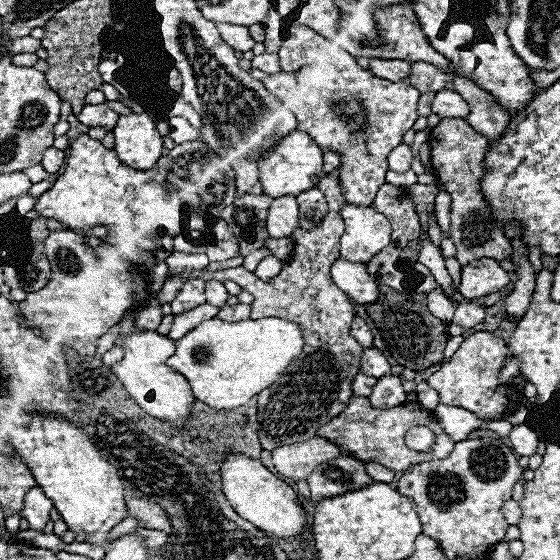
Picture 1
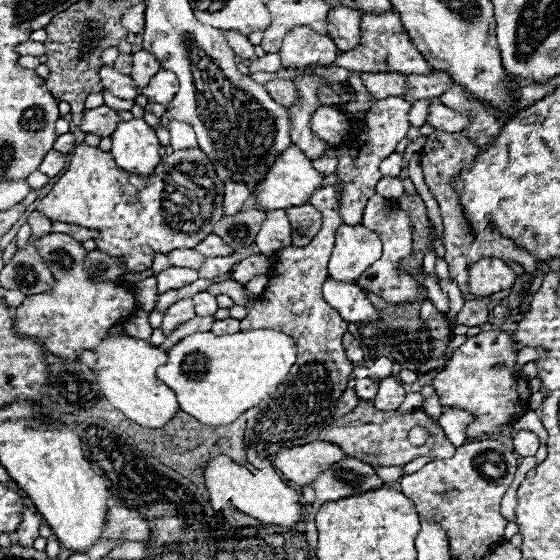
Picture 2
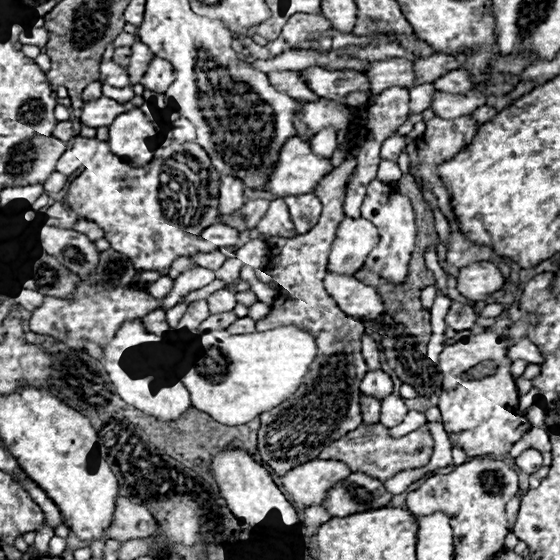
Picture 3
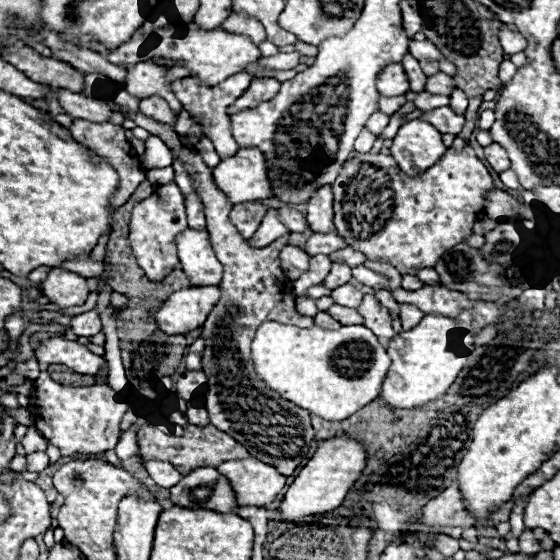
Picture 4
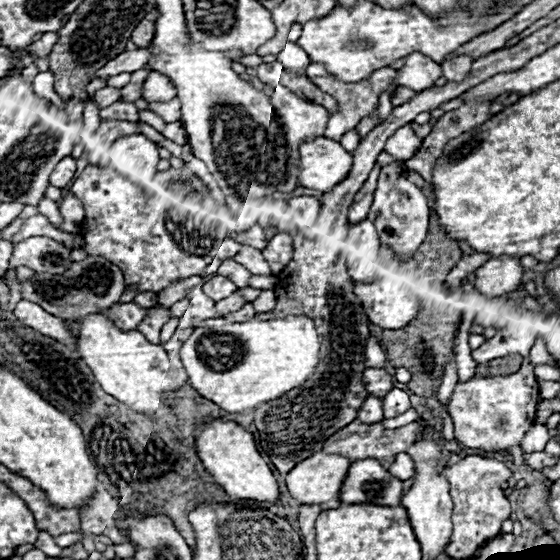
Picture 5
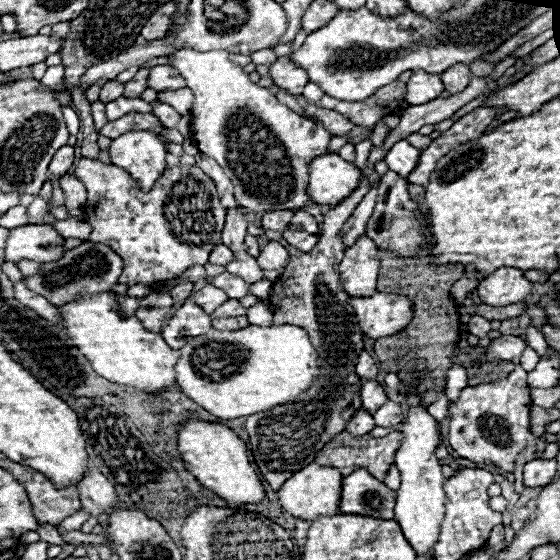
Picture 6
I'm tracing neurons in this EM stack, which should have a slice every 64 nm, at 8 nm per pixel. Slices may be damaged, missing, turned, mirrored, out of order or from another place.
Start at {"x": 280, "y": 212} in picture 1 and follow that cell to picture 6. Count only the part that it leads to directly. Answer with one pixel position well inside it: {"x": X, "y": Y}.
{"x": 304, "y": 242}

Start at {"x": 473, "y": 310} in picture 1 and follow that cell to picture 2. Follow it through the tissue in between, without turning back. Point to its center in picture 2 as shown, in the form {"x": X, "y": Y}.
{"x": 475, "y": 314}

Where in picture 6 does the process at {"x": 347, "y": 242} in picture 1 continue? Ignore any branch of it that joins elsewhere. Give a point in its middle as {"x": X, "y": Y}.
{"x": 359, "y": 269}

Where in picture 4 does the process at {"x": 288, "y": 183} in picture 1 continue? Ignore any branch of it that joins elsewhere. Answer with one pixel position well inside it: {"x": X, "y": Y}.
{"x": 244, "y": 178}

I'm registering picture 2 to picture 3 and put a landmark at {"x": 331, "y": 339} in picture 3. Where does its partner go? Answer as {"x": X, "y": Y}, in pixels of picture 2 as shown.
{"x": 315, "y": 340}

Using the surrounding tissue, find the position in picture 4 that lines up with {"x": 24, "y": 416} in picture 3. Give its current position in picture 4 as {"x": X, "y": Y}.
{"x": 544, "y": 410}

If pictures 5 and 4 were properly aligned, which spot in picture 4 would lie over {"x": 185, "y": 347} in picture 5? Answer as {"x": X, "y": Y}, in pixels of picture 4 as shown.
{"x": 382, "y": 355}

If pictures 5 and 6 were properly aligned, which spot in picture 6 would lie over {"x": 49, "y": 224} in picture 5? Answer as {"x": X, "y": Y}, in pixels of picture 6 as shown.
{"x": 48, "y": 211}

